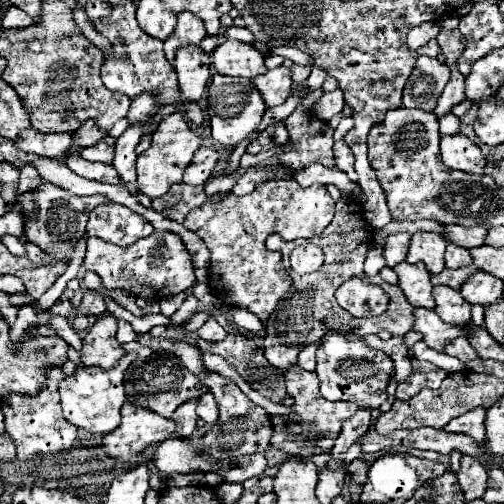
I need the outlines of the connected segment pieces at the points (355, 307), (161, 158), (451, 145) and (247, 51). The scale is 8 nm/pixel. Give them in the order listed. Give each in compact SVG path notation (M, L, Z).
M350 278L336 290L338 304L357 318L377 317L388 308L388 294L366 280Z
M170 114L170 118L164 118L158 126L158 130L152 136L152 144L146 152L142 152L136 160L136 172L138 172L138 188L142 194L150 198L164 196L172 184L182 180L182 174L186 166L192 162L194 152L200 148L202 138L186 126L186 120L182 114Z
M464 134L442 136L440 154L442 154L442 162L452 170L482 174L486 166L486 158L482 156L480 148Z
M226 40L220 44L212 54L212 62L216 72L226 76L254 78L258 74L266 74L264 56L252 44L238 40Z

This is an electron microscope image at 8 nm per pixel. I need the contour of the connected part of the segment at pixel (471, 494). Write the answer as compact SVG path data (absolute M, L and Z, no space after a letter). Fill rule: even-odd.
M462 456L462 466L460 466L456 478L462 488L464 502L472 502L472 500L478 500L484 496L488 476L486 476L484 466L478 460L474 460L470 456Z

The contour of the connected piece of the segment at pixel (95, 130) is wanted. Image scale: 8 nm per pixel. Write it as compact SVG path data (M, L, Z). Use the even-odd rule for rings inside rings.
M94 120L84 122L84 126L80 130L74 132L74 146L78 148L86 148L86 146L94 146L96 142L100 142L106 136L106 132L102 132Z

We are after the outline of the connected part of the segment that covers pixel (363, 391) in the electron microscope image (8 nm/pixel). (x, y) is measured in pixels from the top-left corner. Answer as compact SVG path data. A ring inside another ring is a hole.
M326 334L318 348L316 374L320 378L320 392L326 400L348 400L358 406L380 408L388 398L386 384L390 380L394 362L382 350L370 348L356 336L348 334Z

